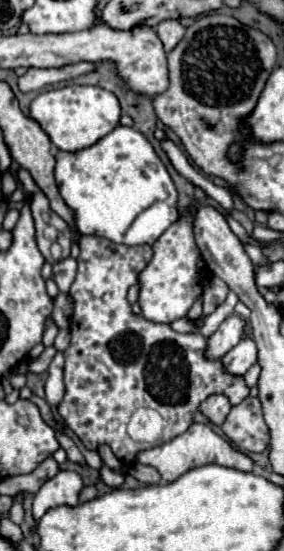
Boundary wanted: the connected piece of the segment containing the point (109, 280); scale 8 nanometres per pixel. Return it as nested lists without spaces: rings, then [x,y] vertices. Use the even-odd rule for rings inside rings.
[[[82,235],[80,241],[80,255],[78,255],[78,273],[76,281],[70,287],[70,295],[74,299],[74,313],[70,319],[70,345],[64,351],[66,365],[64,365],[64,385],[66,393],[58,405],[58,415],[66,427],[70,427],[86,445],[86,449],[98,449],[100,445],[110,445],[112,453],[124,463],[132,465],[136,461],[136,455],[146,449],[146,445],[138,445],[130,435],[126,433],[126,425],[130,415],[140,409],[154,409],[158,411],[166,423],[168,423],[168,441],[184,433],[192,425],[192,417],[198,409],[198,405],[212,393],[222,393],[230,399],[232,405],[238,405],[242,399],[248,397],[250,389],[244,381],[244,377],[230,375],[222,359],[208,359],[206,347],[208,341],[200,333],[176,333],[170,329],[170,325],[152,323],[144,319],[142,315],[134,317],[132,305],[126,299],[126,293],[132,285],[138,283],[138,275],[144,271],[144,267],[152,259],[152,247],[150,245],[138,245],[138,247],[126,247],[126,245],[114,245],[104,237],[94,235]],[[156,345],[156,371],[146,371],[148,367],[148,355],[152,355]]]

